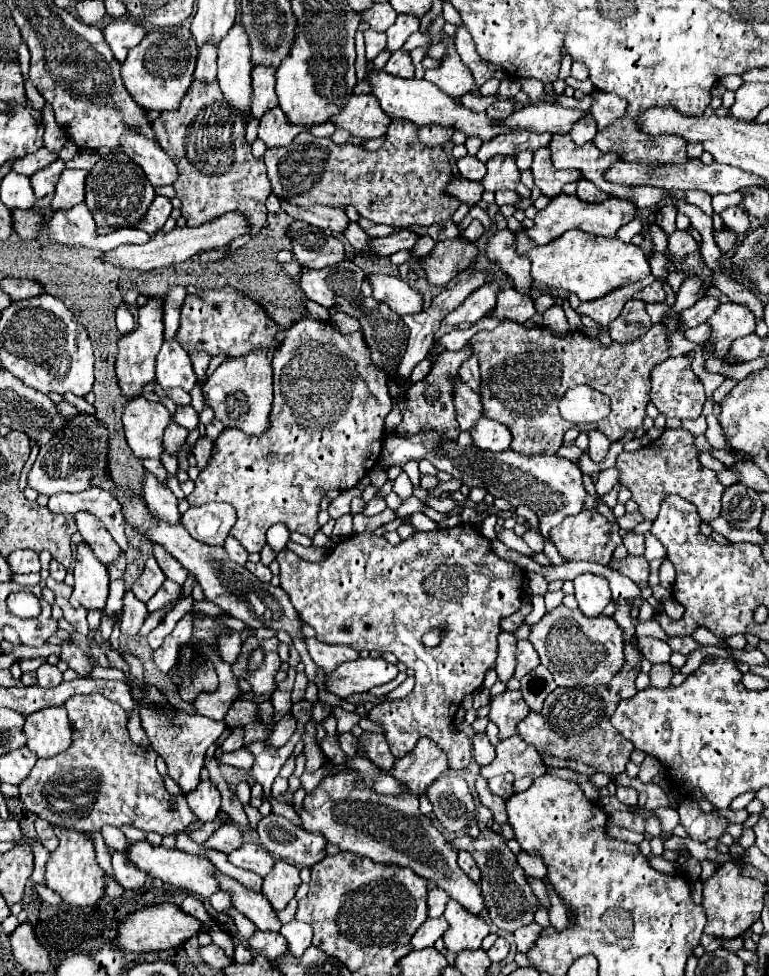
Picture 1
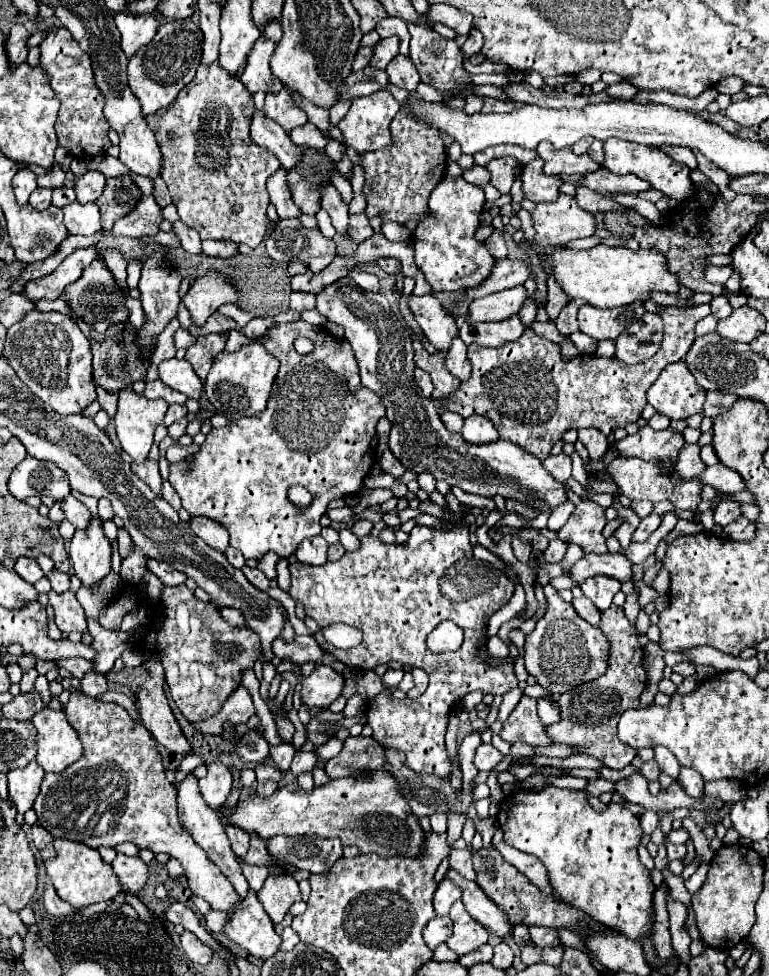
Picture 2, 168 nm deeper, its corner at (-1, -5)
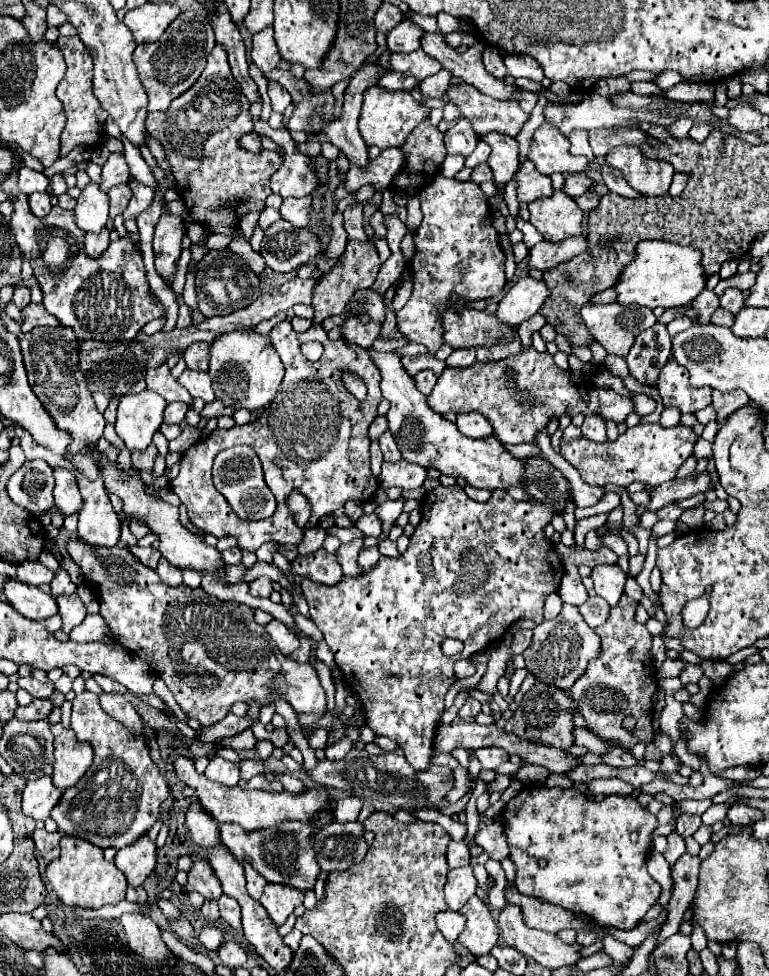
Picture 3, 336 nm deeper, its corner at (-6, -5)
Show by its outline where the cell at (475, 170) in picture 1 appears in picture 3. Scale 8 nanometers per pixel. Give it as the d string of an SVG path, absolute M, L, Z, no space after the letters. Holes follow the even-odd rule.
M478 164L474 170L472 170L472 182L476 184L482 184L482 182L490 182L492 180L492 170L488 164Z

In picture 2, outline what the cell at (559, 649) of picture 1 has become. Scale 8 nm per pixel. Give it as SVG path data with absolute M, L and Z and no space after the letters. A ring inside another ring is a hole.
M547 584L543 590L549 602L549 608L545 616L537 622L535 630L525 640L525 668L529 674L537 678L537 682L547 692L551 692L553 696L559 696L569 688L581 686L585 682L591 682L603 676L607 670L611 644L599 628L593 628L589 622L577 616L573 606L569 602L563 602L555 594L555 588Z

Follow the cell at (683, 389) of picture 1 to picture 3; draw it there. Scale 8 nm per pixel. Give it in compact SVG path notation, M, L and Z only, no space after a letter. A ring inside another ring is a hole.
M668 360L660 370L656 388L664 406L676 406L682 414L706 408L712 402L712 388L694 388L684 366Z

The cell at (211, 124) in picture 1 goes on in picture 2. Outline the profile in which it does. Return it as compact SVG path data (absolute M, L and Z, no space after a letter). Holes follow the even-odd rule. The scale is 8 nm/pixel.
M215 62L211 66L199 66L195 78L179 92L169 108L145 116L163 154L161 178L169 188L181 222L197 230L201 240L227 238L231 242L245 242L247 246L257 248L271 228L271 220L267 216L269 194L265 182L273 172L279 170L281 164L273 152L259 148L249 138L253 110L253 96L247 92L247 88L243 88L239 80L231 80L231 76L219 68L219 62Z

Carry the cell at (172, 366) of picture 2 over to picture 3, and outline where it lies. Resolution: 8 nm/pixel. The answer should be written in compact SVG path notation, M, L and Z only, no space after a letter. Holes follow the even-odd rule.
M184 370L182 376L178 378L178 382L190 392L192 398L202 398L204 402L212 402L214 400L214 390L212 390L212 380L206 372L198 372L198 370Z

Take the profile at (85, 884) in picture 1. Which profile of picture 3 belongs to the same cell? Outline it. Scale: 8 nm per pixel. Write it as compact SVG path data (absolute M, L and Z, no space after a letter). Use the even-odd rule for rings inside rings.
M62 836L60 848L60 858L52 860L46 868L46 878L62 904L72 908L102 908L106 904L118 904L124 900L128 888L126 876L116 868L114 862L104 860L102 848L72 836Z

